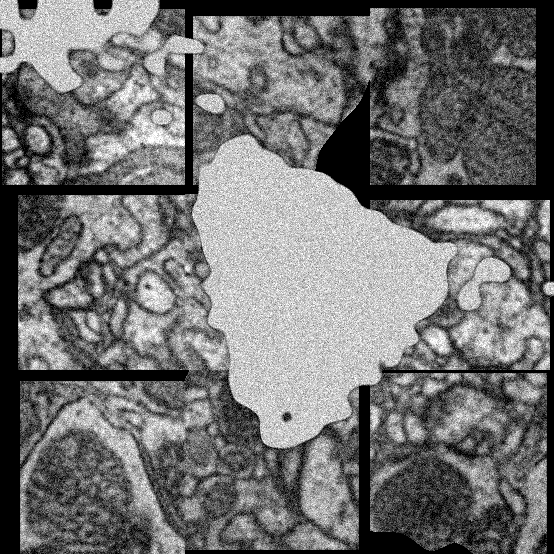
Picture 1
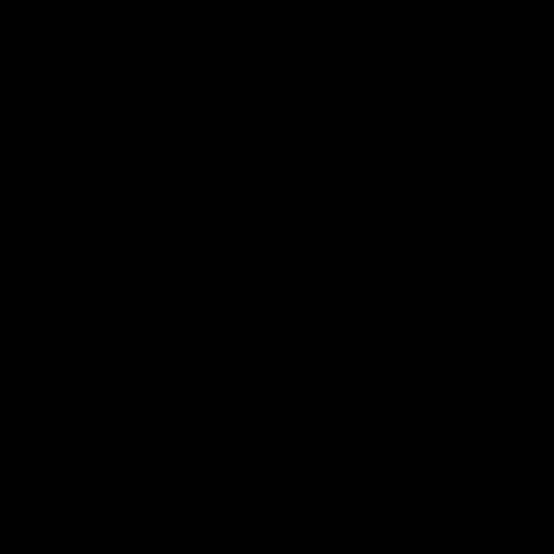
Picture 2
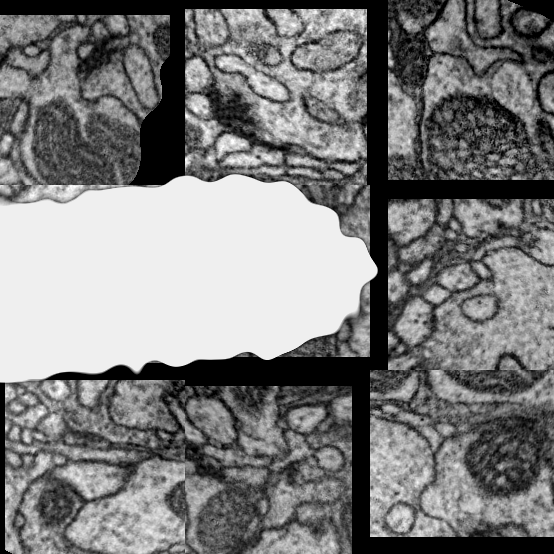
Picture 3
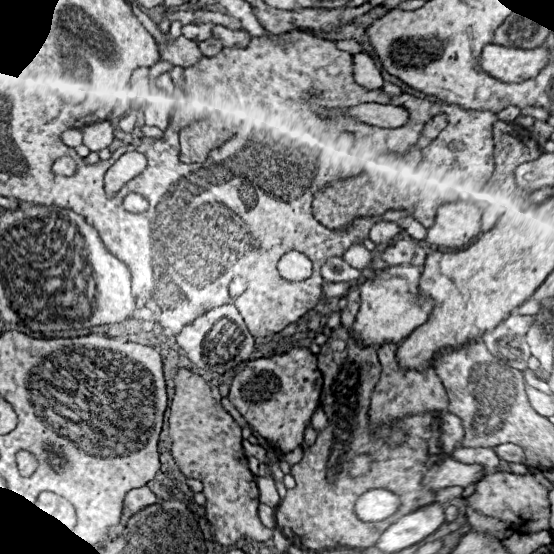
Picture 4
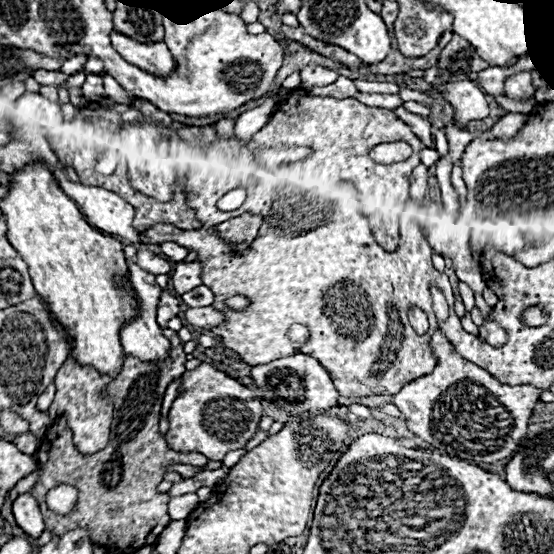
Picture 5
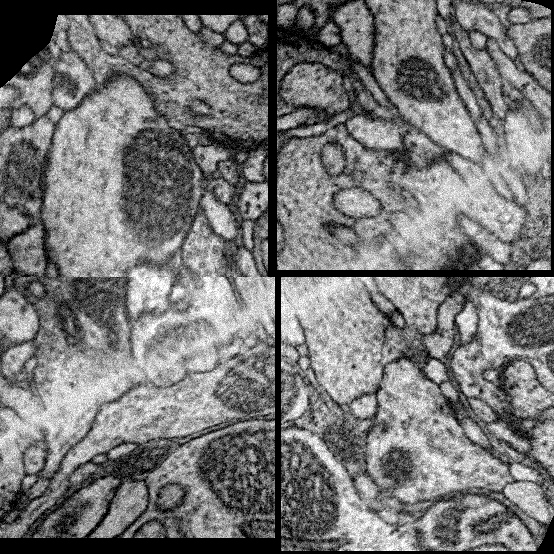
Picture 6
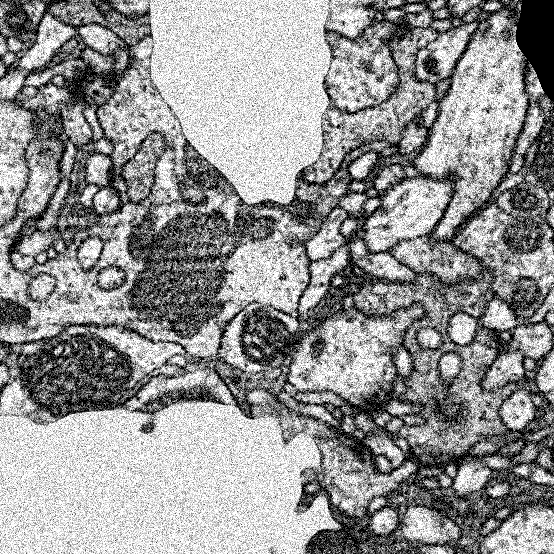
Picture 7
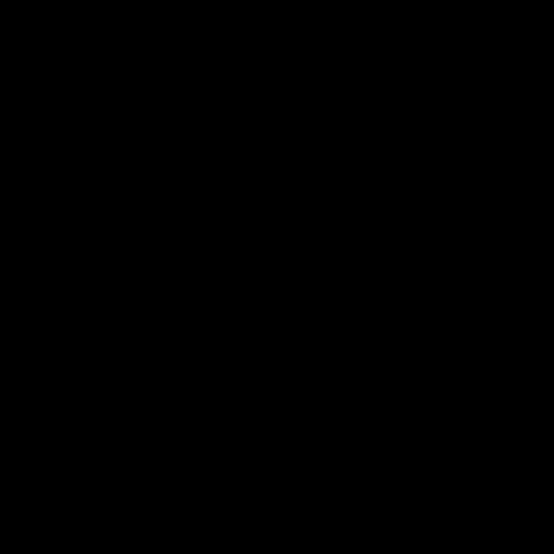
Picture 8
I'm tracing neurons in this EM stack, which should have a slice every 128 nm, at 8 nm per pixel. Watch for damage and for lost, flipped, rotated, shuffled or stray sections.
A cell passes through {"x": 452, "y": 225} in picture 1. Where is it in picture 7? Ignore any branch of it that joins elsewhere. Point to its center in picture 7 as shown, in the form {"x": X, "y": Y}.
{"x": 384, "y": 266}

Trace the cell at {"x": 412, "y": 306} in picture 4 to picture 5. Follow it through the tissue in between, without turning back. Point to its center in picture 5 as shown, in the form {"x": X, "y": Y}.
{"x": 143, "y": 336}

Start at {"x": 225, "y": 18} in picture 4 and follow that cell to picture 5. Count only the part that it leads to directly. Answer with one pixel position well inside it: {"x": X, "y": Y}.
{"x": 364, "y": 87}

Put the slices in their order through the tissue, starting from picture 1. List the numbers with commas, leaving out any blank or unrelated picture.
1, 7, 4, 5, 3, 6

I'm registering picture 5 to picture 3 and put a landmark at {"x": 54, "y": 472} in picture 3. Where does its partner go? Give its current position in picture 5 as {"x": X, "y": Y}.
{"x": 128, "y": 61}

